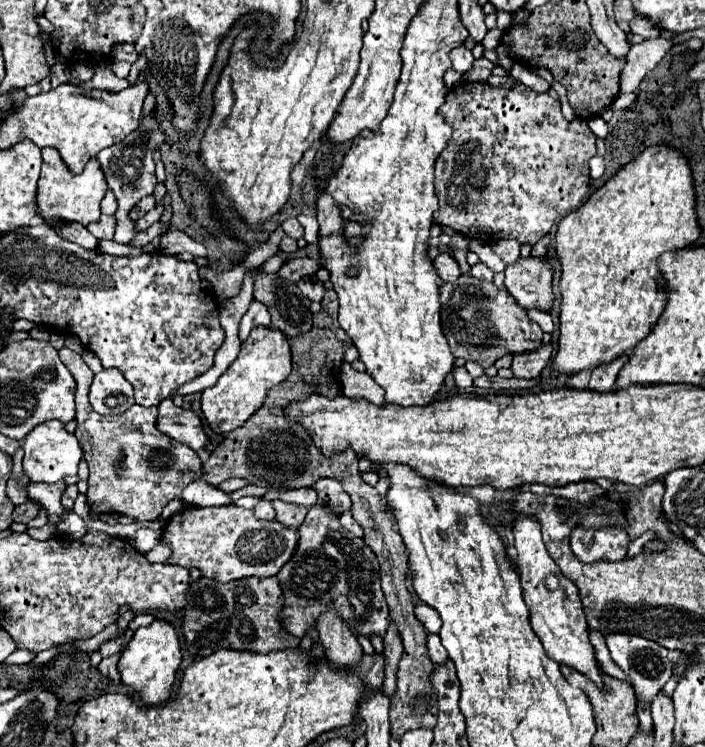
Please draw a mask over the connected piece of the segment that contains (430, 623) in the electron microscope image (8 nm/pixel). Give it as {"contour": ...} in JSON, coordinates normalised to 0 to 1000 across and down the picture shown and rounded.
{"contour":[[[590,809],[587,822],[590,822],[590,827],[599,833],[599,838],[601,838],[601,843],[604,843],[607,849],[621,849],[621,843],[624,843],[624,838],[627,838],[627,830],[624,830],[624,825],[618,822],[616,814],[610,814],[610,811],[604,811],[604,809]]]}

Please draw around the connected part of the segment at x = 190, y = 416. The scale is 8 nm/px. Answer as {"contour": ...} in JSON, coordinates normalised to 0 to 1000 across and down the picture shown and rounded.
{"contour":[[[235,533],[227,538],[221,570],[230,581],[241,584],[255,594],[270,597],[278,605],[295,594],[292,578],[287,573],[287,562],[275,552],[252,546],[244,538],[244,533]]]}

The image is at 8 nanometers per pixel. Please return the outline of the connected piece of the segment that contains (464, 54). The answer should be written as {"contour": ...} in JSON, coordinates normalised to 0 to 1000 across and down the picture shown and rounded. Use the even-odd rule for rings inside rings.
{"contour":[[[658,62],[647,64],[647,67],[638,72],[638,80],[641,80],[644,94],[652,96],[652,99],[664,96],[664,94],[670,91],[670,86],[672,86],[672,75],[670,75],[670,70],[667,70],[664,64],[658,64]]]}

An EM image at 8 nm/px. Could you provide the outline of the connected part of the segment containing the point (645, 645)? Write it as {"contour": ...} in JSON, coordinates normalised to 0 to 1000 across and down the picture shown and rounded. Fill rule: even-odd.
{"contour":[[[857,849],[860,865],[865,870],[868,884],[896,908],[902,932],[908,937],[908,945],[922,945],[925,932],[950,910],[953,905],[953,886],[948,884],[948,870],[925,857],[916,857],[911,851],[896,851],[896,849]]]}

